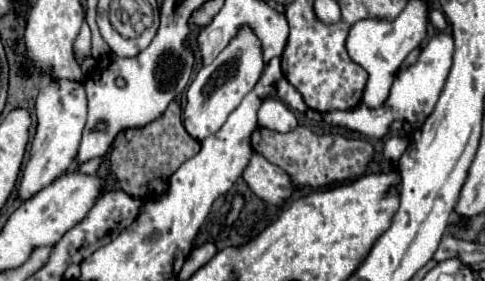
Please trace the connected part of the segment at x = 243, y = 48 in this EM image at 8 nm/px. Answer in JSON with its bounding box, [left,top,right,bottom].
[183,25,263,141]

